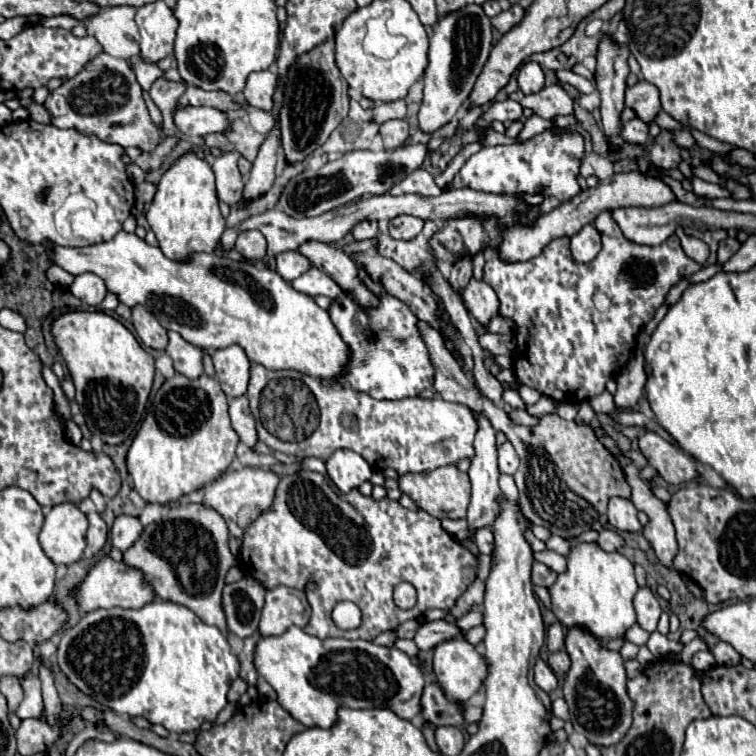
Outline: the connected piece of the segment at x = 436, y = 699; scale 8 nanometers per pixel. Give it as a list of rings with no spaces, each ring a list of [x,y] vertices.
[[[427,682],[423,688],[421,716],[429,720],[433,726],[461,726],[463,724],[461,710],[453,702],[447,702],[437,682]]]

